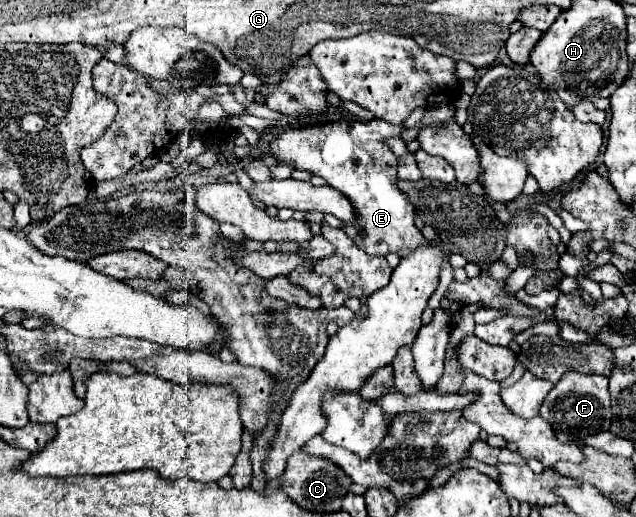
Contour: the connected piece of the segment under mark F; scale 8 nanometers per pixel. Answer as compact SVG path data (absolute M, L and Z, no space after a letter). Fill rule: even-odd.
M565 372L555 388L547 394L539 416L549 422L559 442L583 442L587 436L605 432L609 428L609 392L605 376L583 376L579 372Z

